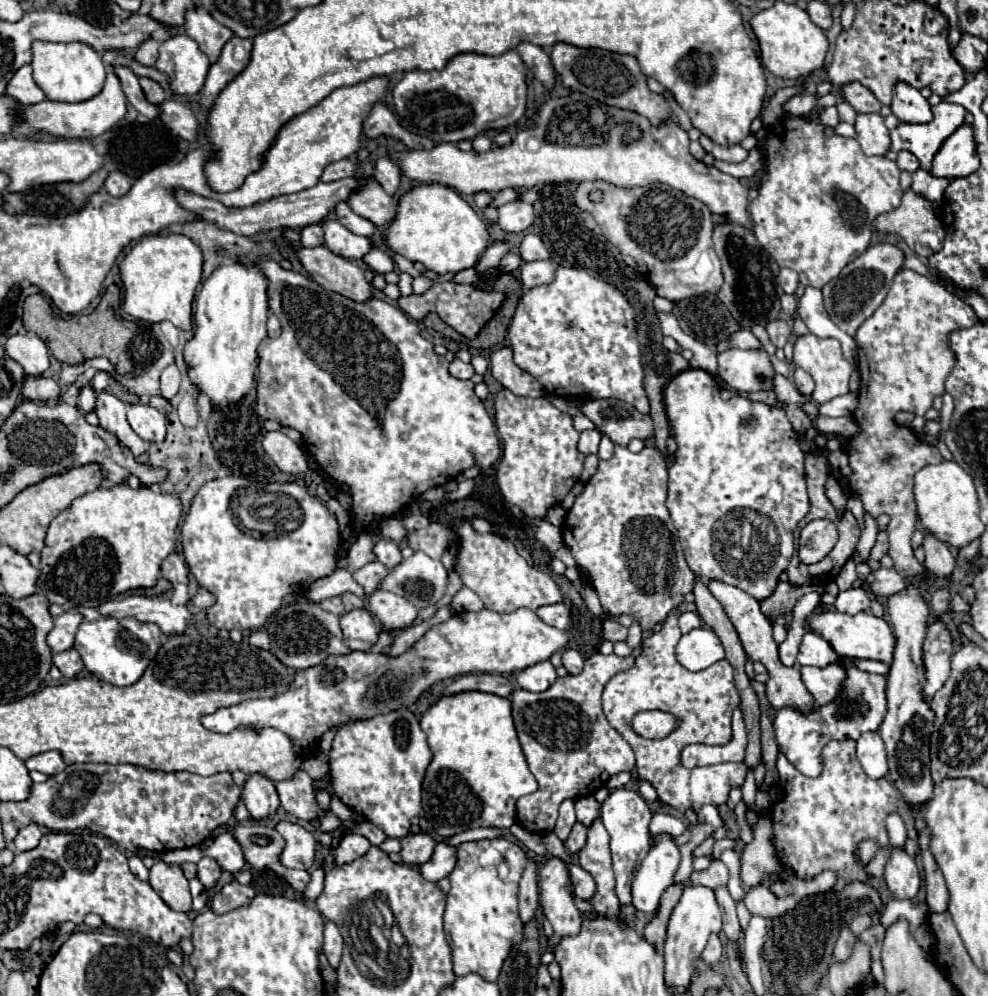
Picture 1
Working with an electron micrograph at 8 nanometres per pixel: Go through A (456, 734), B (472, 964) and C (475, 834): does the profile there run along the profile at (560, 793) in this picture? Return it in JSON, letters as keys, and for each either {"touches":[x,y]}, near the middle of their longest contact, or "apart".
{"A":{"touches":[525,761]},"B":"apart","C":"apart"}

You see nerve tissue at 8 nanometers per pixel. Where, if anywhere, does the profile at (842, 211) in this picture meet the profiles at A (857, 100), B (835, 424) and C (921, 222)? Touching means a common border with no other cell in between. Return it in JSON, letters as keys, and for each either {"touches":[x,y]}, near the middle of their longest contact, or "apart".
{"A":"apart","B":"apart","C":{"touches":[886,212]}}

